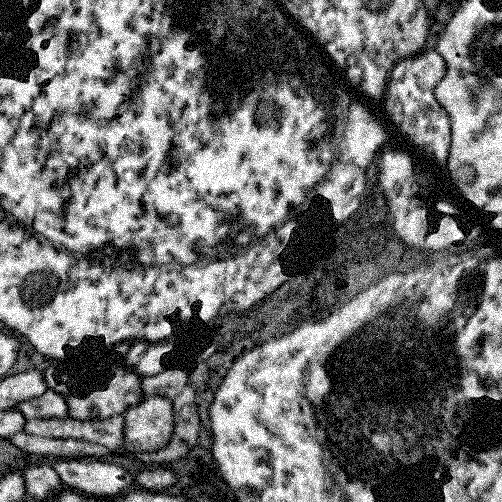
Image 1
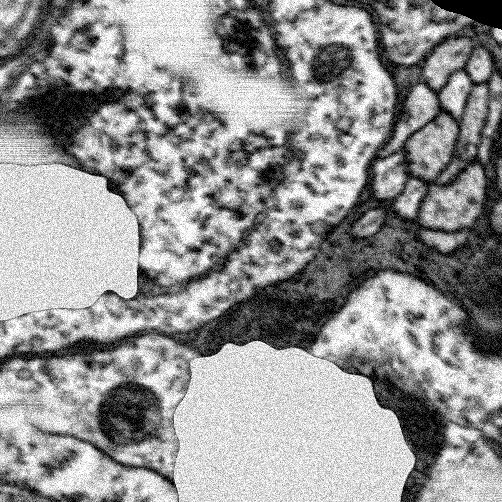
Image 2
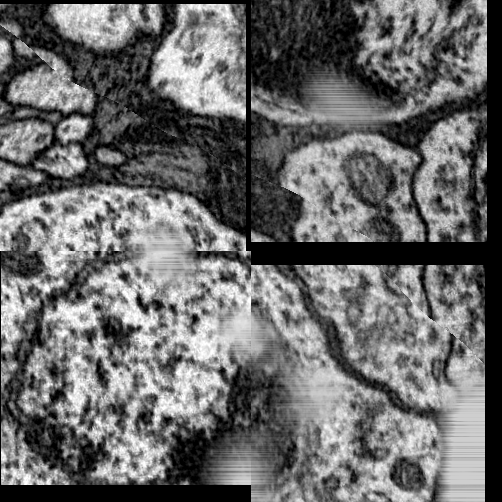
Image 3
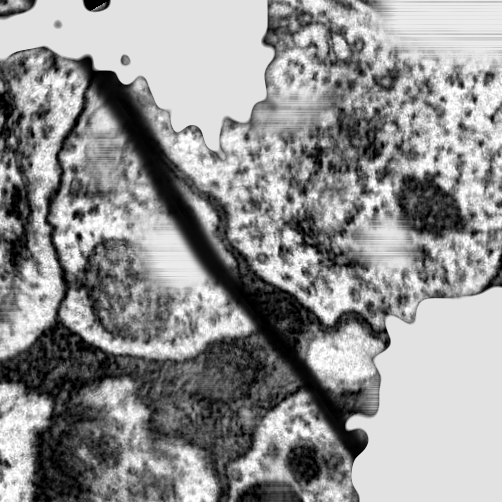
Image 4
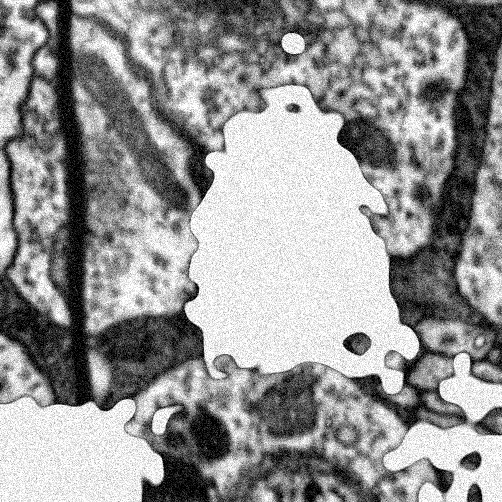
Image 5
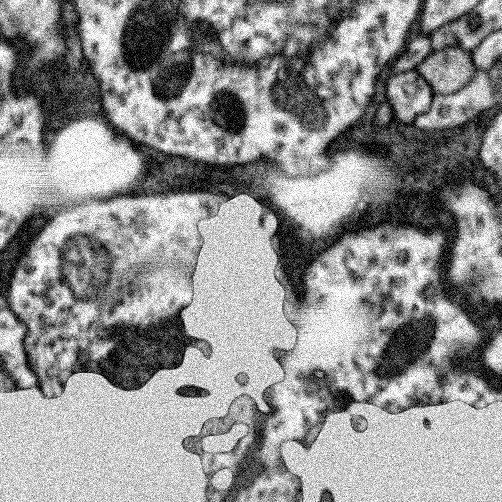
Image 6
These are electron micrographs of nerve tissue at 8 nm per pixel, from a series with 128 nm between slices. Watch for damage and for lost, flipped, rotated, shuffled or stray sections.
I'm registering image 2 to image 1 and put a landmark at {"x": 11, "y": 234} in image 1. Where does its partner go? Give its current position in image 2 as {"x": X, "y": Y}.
{"x": 299, "y": 22}

